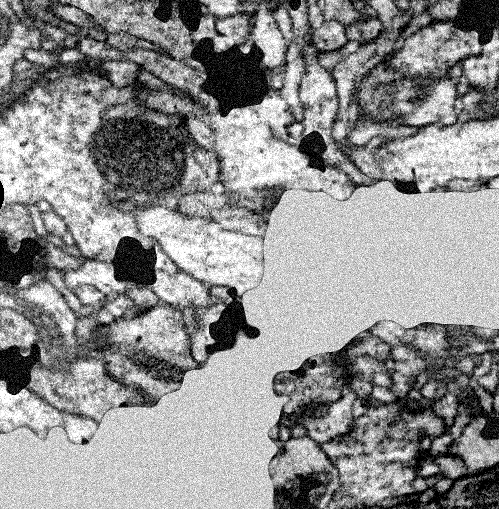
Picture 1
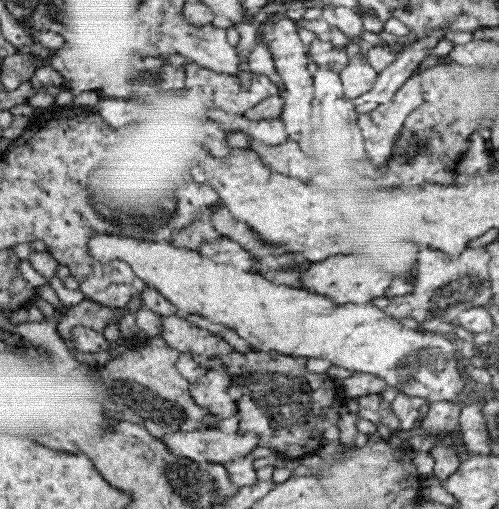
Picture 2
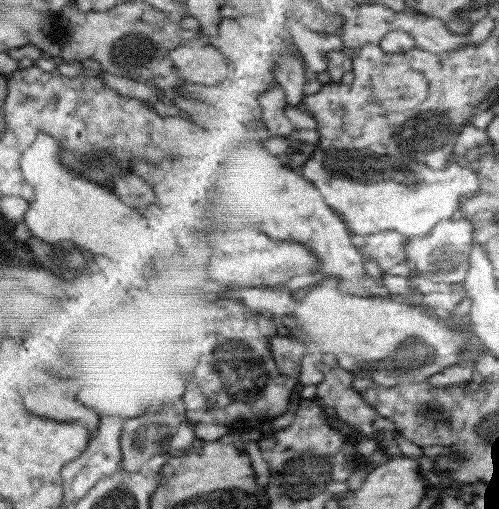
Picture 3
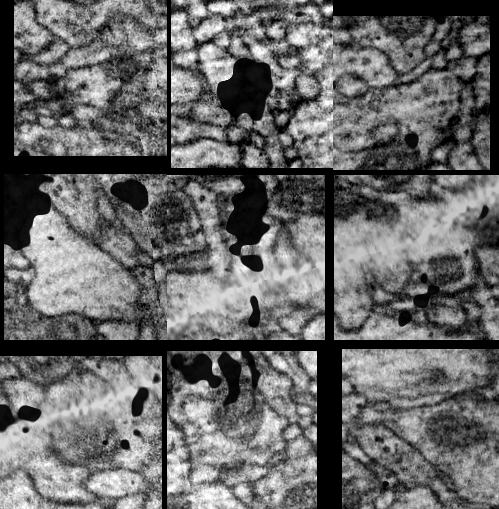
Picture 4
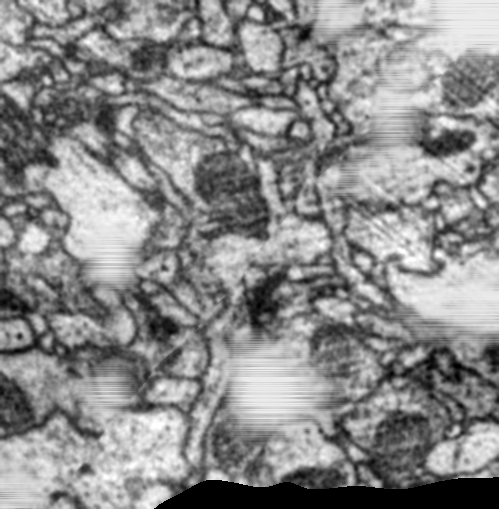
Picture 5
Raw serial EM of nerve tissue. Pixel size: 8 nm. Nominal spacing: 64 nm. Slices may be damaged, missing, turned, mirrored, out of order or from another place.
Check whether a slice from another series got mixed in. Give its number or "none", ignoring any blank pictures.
none

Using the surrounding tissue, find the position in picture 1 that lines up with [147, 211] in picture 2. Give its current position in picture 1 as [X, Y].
[152, 170]

